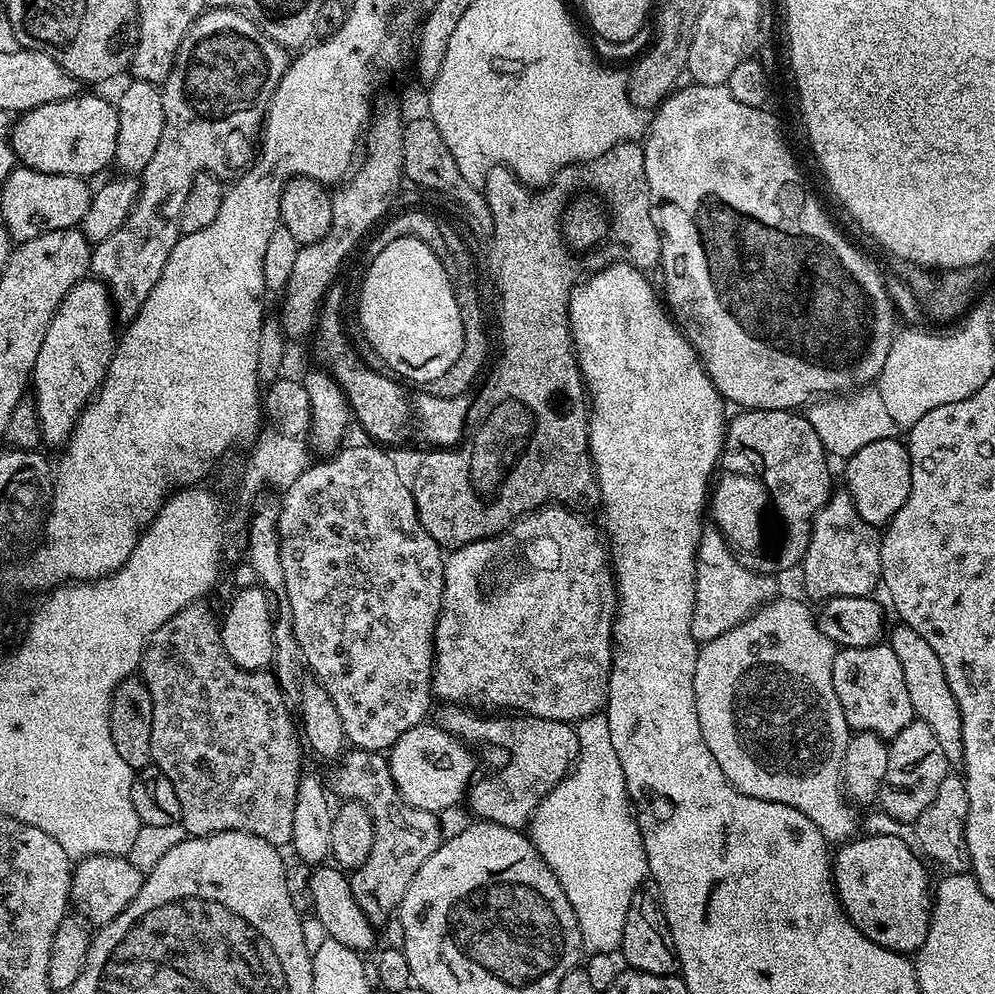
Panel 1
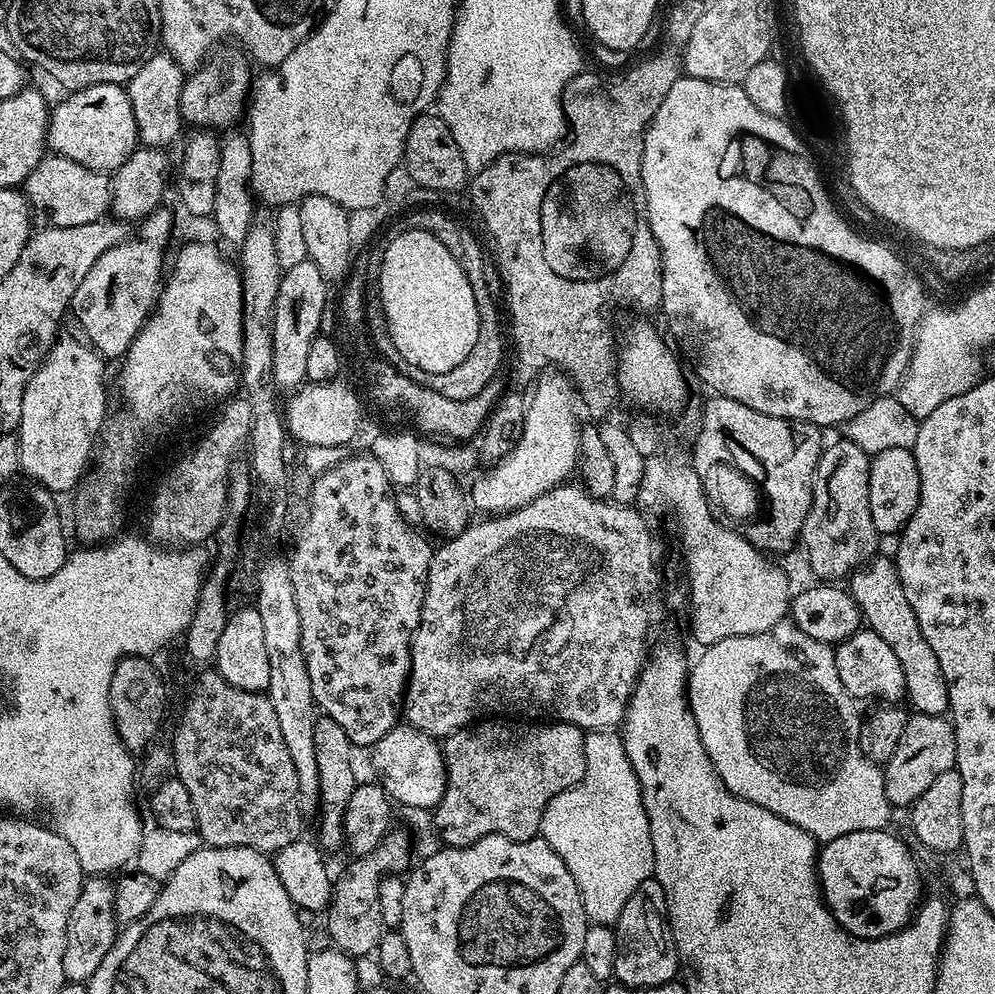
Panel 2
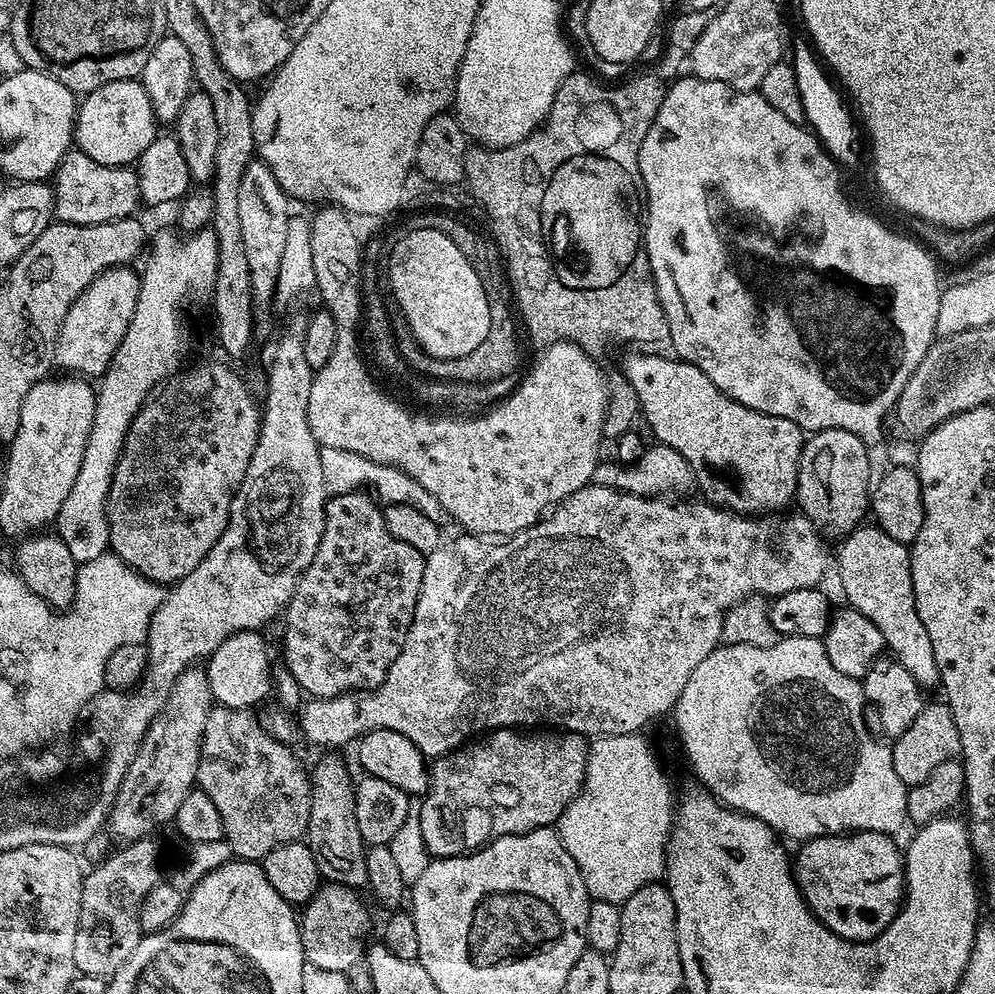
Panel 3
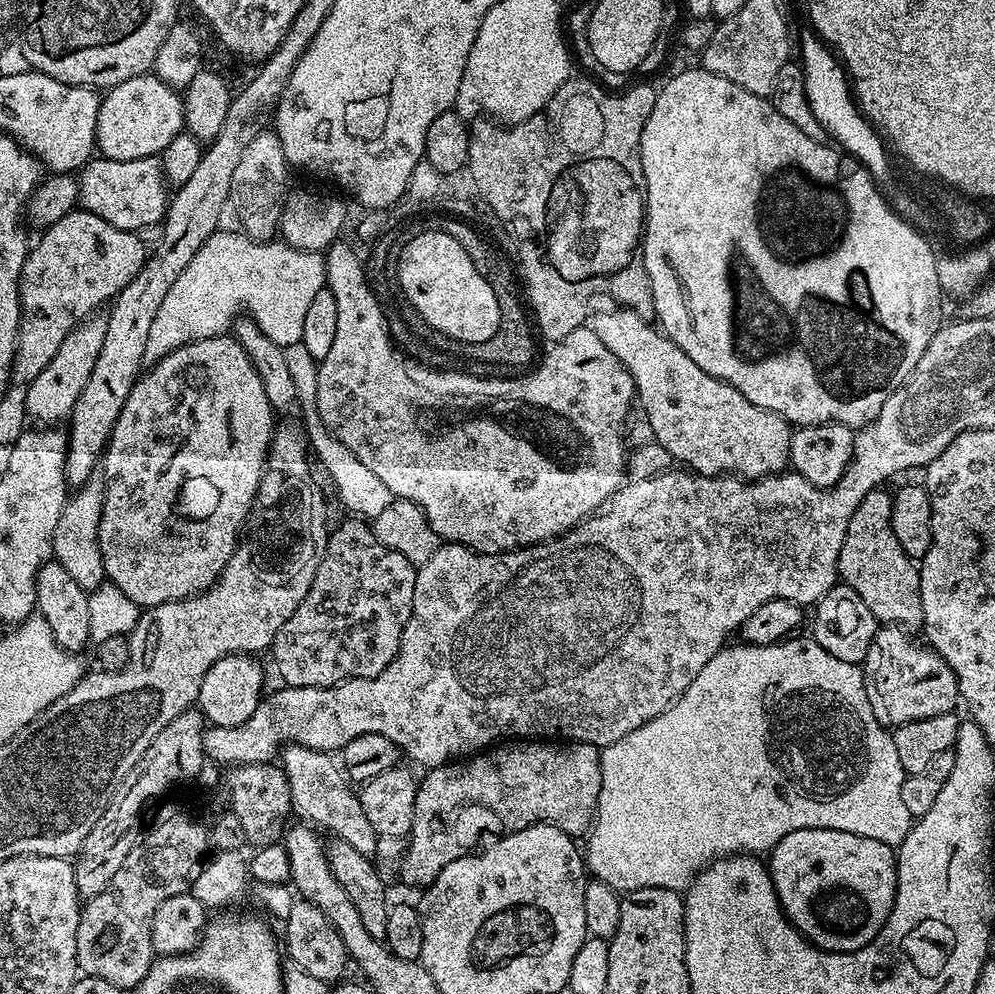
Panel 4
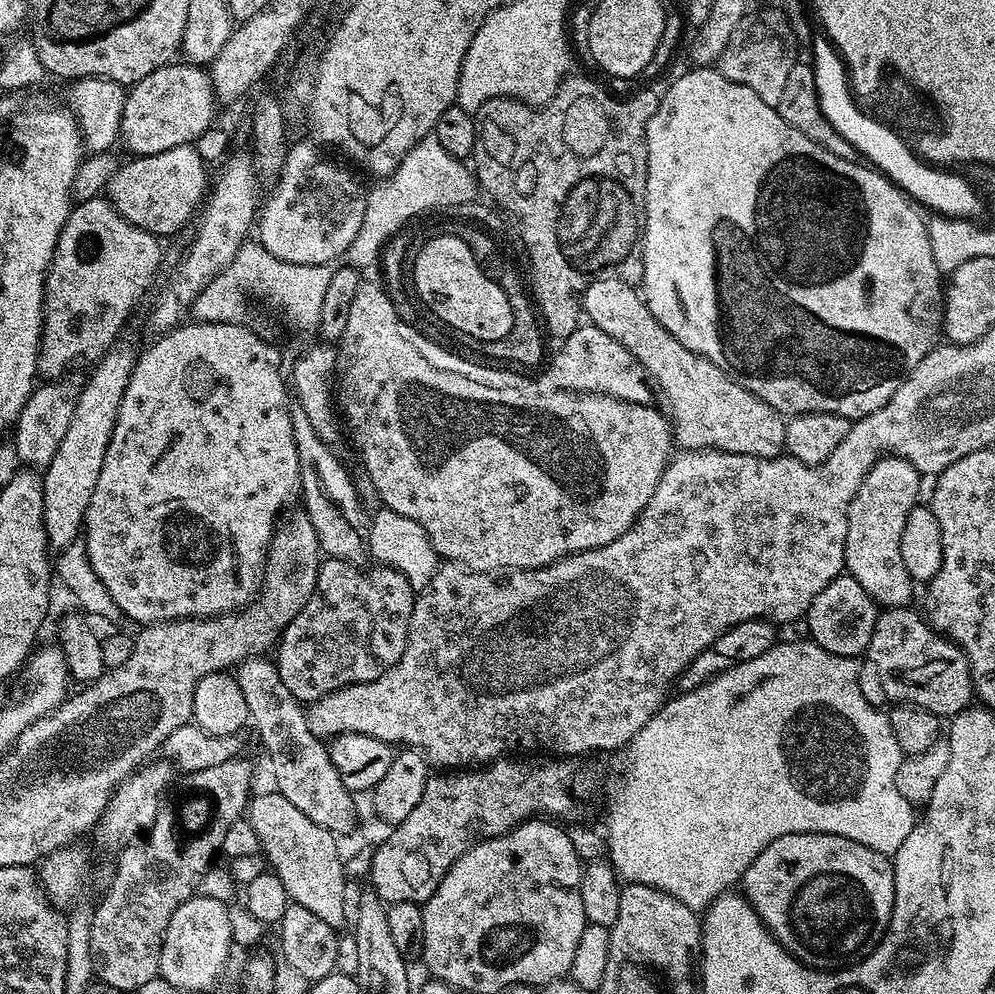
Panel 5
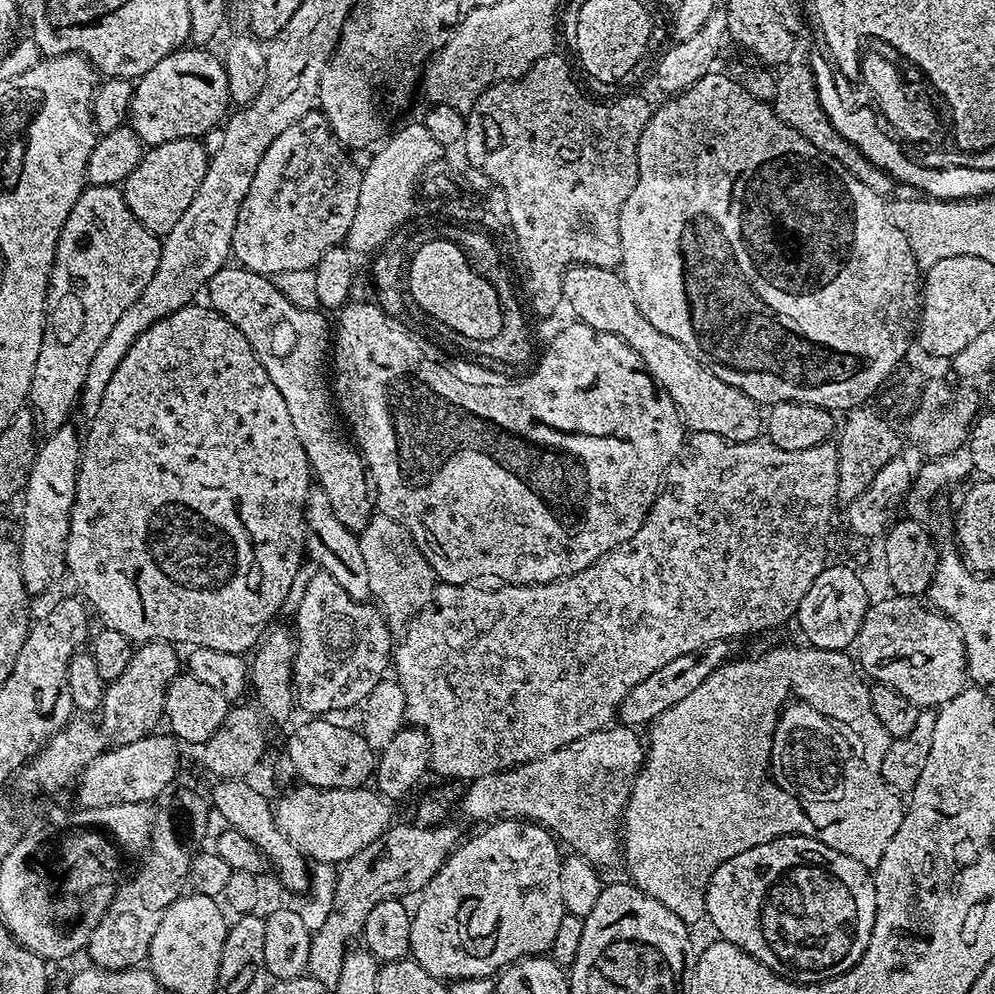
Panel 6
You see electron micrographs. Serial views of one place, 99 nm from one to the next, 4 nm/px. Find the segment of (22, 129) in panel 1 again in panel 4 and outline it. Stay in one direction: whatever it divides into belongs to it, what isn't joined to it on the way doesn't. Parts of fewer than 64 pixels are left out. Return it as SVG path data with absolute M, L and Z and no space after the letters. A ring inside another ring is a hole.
M154 74L126 78L103 93L97 116L96 143L105 160L133 160L159 157L184 127L181 93Z

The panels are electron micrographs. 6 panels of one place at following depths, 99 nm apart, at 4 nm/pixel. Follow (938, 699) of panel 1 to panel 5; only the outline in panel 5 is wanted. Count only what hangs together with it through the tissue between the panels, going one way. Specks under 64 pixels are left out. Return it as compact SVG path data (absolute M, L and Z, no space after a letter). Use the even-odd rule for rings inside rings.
M885 455L866 474L854 502L850 502L846 526L844 567L870 594L877 605L885 609L902 608L913 603L914 581L902 562L900 535L906 526L906 514L917 507L921 472L901 456Z

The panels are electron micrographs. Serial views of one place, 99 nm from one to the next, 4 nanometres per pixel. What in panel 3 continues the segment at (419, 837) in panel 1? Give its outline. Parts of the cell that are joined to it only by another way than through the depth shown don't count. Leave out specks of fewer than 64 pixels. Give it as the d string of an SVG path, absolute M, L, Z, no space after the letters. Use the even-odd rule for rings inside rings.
M325 883L299 913L304 959L318 970L338 970L345 974L354 962L365 959L368 937L368 908L359 891L341 884Z

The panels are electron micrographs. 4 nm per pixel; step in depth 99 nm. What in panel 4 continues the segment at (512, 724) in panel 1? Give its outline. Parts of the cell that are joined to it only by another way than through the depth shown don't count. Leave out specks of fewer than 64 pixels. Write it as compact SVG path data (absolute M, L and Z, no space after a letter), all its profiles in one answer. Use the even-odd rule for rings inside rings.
M575 742L513 744L516 744L513 748L493 746L479 754L427 769L423 773L424 777L419 777L412 831L406 837L406 847L398 863L398 871L406 883L423 885L438 878L447 864L469 855L487 832L489 837L499 838L510 832L526 830L535 824L549 824L558 826L558 830L567 836L580 838L591 829L592 821L598 815L598 794L602 786L601 749L592 744Z

